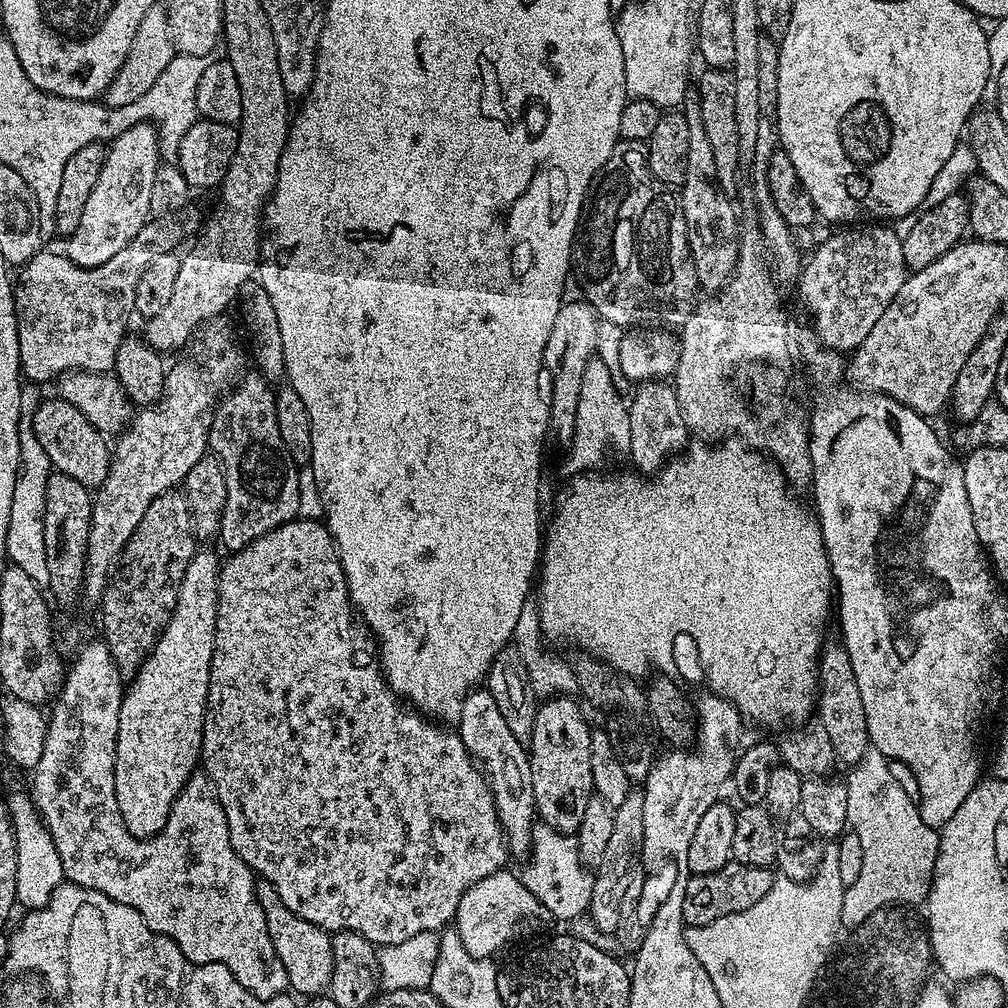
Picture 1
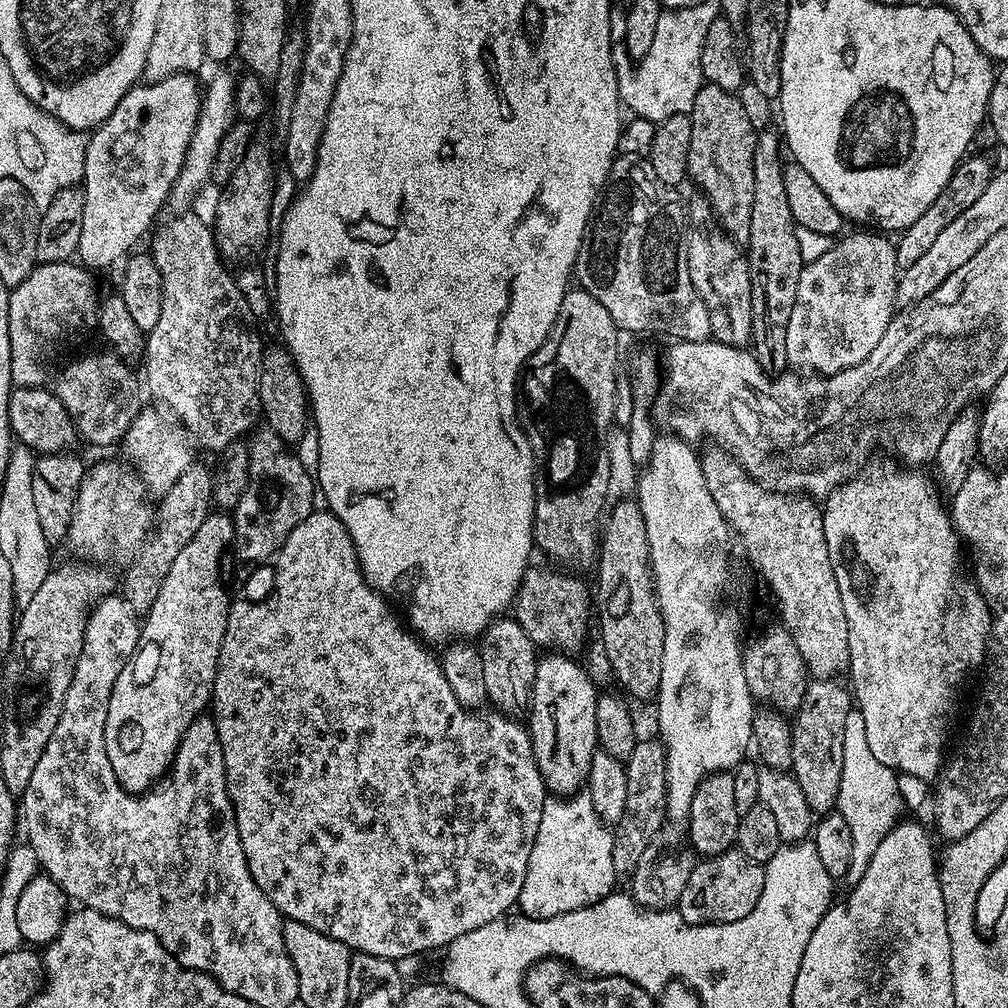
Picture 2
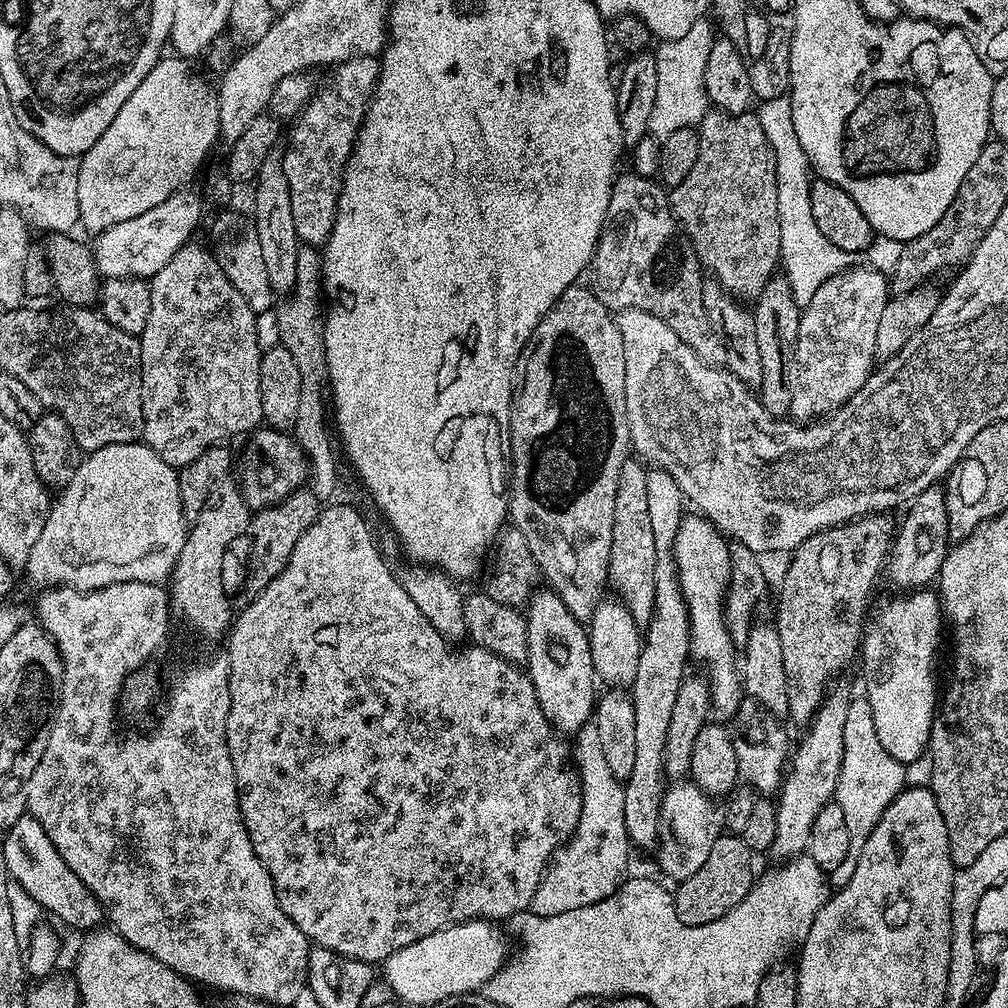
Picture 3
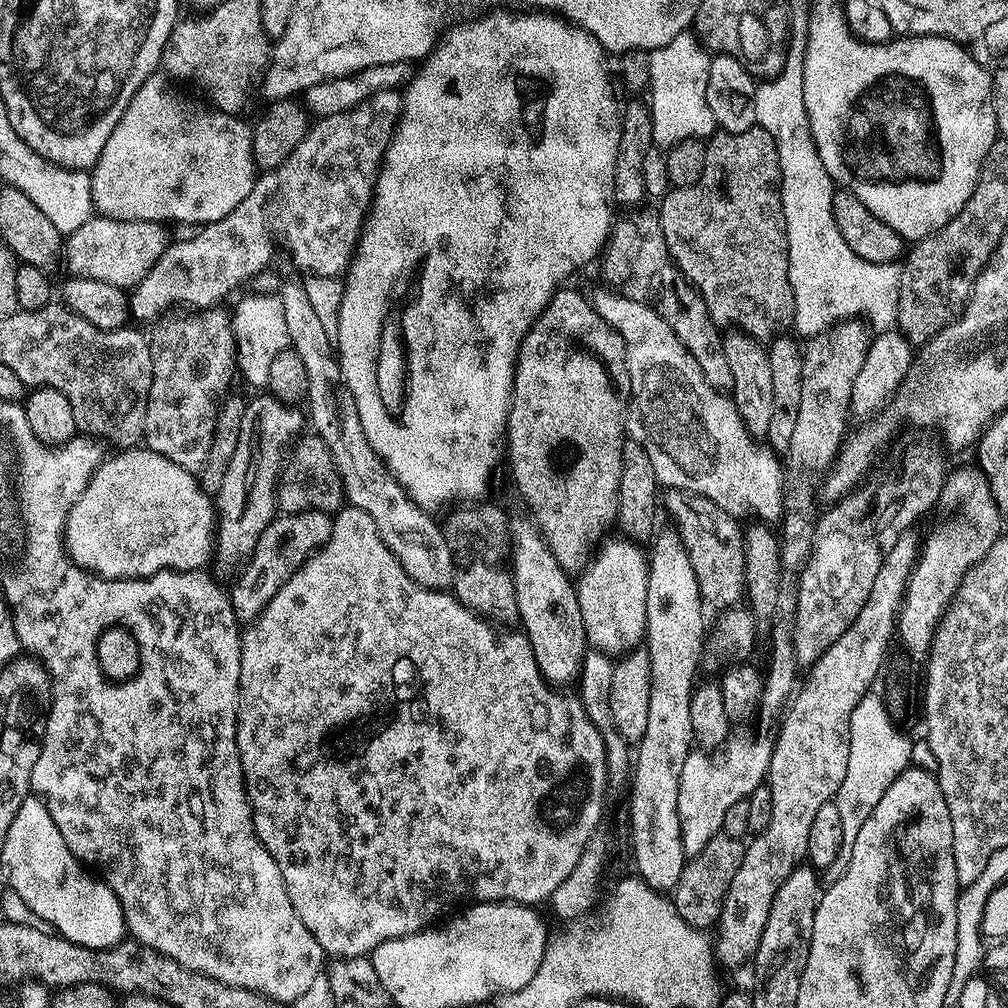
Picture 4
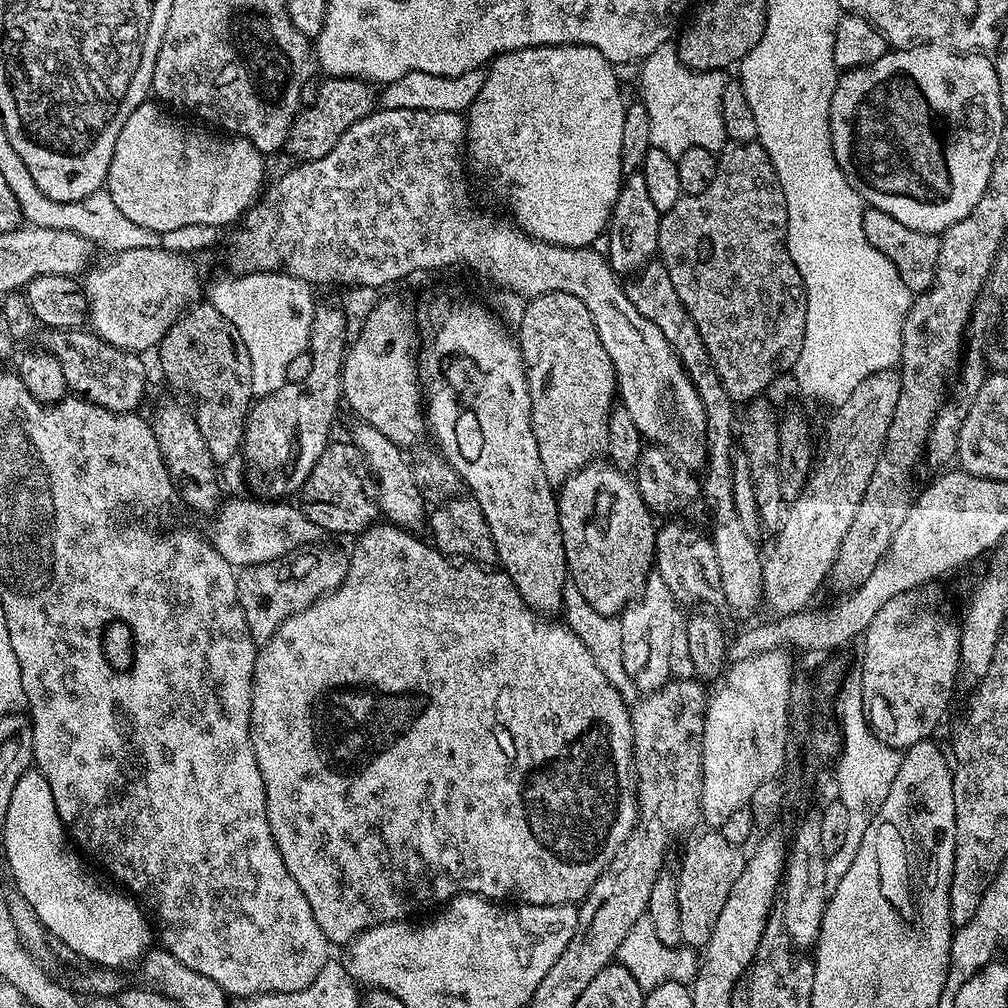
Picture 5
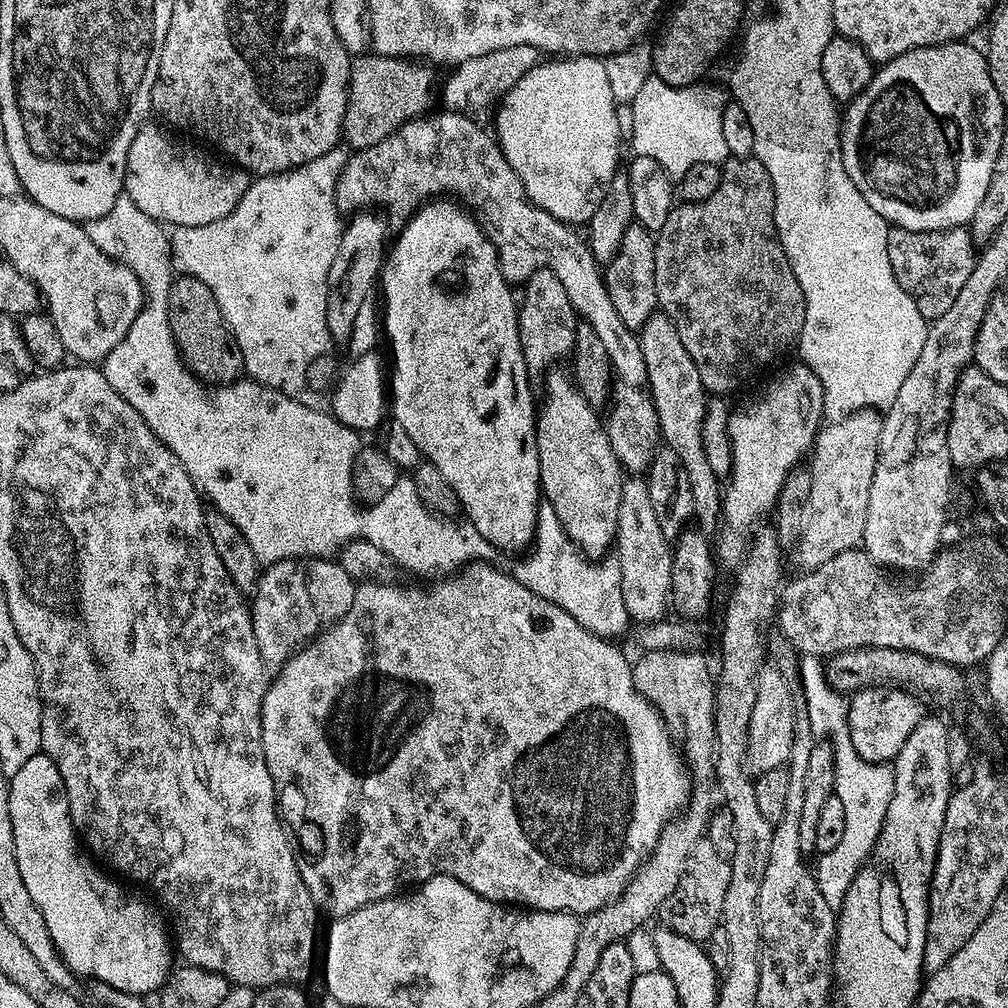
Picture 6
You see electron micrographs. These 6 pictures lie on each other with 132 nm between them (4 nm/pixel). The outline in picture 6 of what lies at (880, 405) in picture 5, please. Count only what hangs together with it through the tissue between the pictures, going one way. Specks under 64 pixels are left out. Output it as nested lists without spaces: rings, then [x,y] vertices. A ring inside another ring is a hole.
[[[876,410],[855,412],[842,422],[825,423],[816,433],[816,442],[810,453],[810,522],[802,530],[802,538],[794,549],[796,560],[801,569],[811,570],[830,562],[838,554],[857,547],[864,539],[866,530],[866,512],[870,506],[870,484],[874,482],[874,468],[878,462],[878,448],[884,425],[881,413]]]

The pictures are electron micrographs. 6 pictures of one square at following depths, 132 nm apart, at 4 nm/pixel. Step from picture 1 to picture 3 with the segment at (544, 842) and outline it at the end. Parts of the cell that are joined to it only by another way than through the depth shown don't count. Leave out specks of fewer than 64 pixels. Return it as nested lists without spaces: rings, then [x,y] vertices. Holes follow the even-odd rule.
[[[592,722],[584,724],[574,740],[574,767],[580,777],[580,817],[572,837],[557,847],[545,867],[532,899],[530,910],[535,916],[567,914],[569,910],[602,902],[619,890],[628,868],[630,841],[624,813],[624,784],[610,772],[598,742],[598,726]]]

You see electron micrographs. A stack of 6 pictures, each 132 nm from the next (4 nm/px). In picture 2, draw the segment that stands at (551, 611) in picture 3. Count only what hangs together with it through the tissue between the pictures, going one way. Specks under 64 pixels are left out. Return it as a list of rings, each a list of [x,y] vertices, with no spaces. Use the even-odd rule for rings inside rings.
[[[544,654],[536,665],[536,676],[530,681],[530,711],[526,727],[532,737],[532,753],[544,779],[545,789],[554,790],[557,796],[570,796],[585,787],[590,774],[591,759],[598,749],[596,738],[597,681],[588,677],[587,667],[579,659],[565,654]]]

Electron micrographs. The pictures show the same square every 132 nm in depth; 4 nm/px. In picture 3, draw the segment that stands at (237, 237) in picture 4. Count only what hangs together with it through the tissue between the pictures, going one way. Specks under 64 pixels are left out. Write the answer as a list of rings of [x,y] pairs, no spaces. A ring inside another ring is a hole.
[[[351,56],[335,65],[332,81],[319,89],[305,106],[303,112],[295,117],[292,137],[288,140],[288,149],[283,149],[282,159],[286,170],[286,182],[290,186],[290,206],[294,210],[294,226],[301,241],[308,246],[323,246],[332,233],[336,221],[336,203],[340,197],[340,185],[344,182],[344,167],[352,153],[352,145],[360,132],[360,124],[368,105],[376,91],[376,79],[380,76],[379,59],[370,56]]]

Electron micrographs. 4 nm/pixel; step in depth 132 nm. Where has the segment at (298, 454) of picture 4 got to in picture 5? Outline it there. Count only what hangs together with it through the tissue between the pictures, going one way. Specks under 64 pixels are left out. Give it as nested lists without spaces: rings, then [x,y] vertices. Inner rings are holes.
[[[330,442],[326,450],[322,450],[322,458],[314,462],[314,470],[310,470],[298,493],[298,504],[306,518],[310,518],[310,522],[314,522],[325,533],[337,532],[349,538],[363,532],[369,524],[377,523],[381,515],[379,499],[370,495],[368,463],[364,461],[360,449],[350,442]]]

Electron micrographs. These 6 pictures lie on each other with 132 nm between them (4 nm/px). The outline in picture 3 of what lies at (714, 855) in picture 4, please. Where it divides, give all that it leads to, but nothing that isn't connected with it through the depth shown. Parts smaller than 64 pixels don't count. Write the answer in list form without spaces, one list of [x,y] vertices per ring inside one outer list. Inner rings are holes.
[[[721,834],[714,846],[710,846],[706,863],[696,873],[690,874],[690,878],[679,881],[677,888],[680,889],[675,889],[676,913],[682,923],[686,926],[702,926],[730,914],[730,910],[734,910],[752,891],[752,859],[754,853],[743,838],[736,834]]]

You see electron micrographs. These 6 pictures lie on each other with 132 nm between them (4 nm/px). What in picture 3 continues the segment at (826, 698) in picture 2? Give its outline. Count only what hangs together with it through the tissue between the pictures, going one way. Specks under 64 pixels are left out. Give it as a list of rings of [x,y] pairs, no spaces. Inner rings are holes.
[[[869,514],[859,517],[847,524],[841,524],[839,528],[827,528],[824,532],[814,534],[810,538],[806,538],[806,542],[802,542],[794,550],[794,555],[791,557],[792,565],[784,572],[784,581],[780,584],[780,601],[776,604],[776,617],[774,623],[778,630],[778,638],[782,638],[782,667],[786,669],[786,690],[788,691],[788,714],[787,719],[793,720],[796,724],[807,726],[812,723],[816,712],[822,706],[824,697],[829,691],[828,688],[832,684],[832,679],[835,676],[840,676],[852,664],[852,659],[857,659],[858,653],[862,648],[862,637],[866,631],[864,620],[864,611],[868,608],[868,595],[872,592],[872,587],[876,584],[876,579],[881,579],[882,569],[885,567],[888,559],[888,553],[892,547],[894,539],[894,520],[888,514]]]

